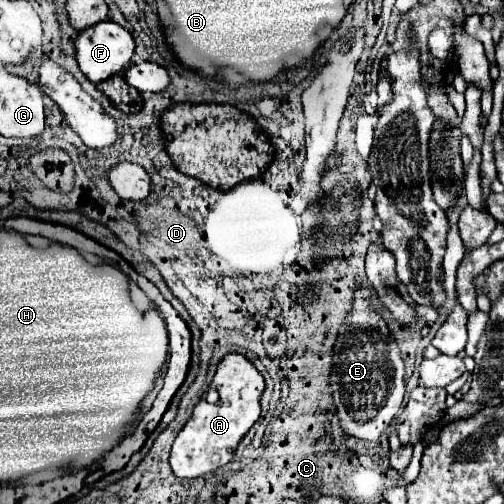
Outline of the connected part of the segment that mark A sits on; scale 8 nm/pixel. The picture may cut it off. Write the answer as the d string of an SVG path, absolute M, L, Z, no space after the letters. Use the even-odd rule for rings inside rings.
M227 353L217 365L211 387L219 391L219 401L217 403L197 403L191 419L185 423L185 427L177 433L173 441L169 463L171 463L173 473L179 479L201 477L229 463L233 459L233 453L239 441L255 425L255 421L261 415L259 399L265 389L265 383L263 383L261 373L255 369L255 365L245 355Z

